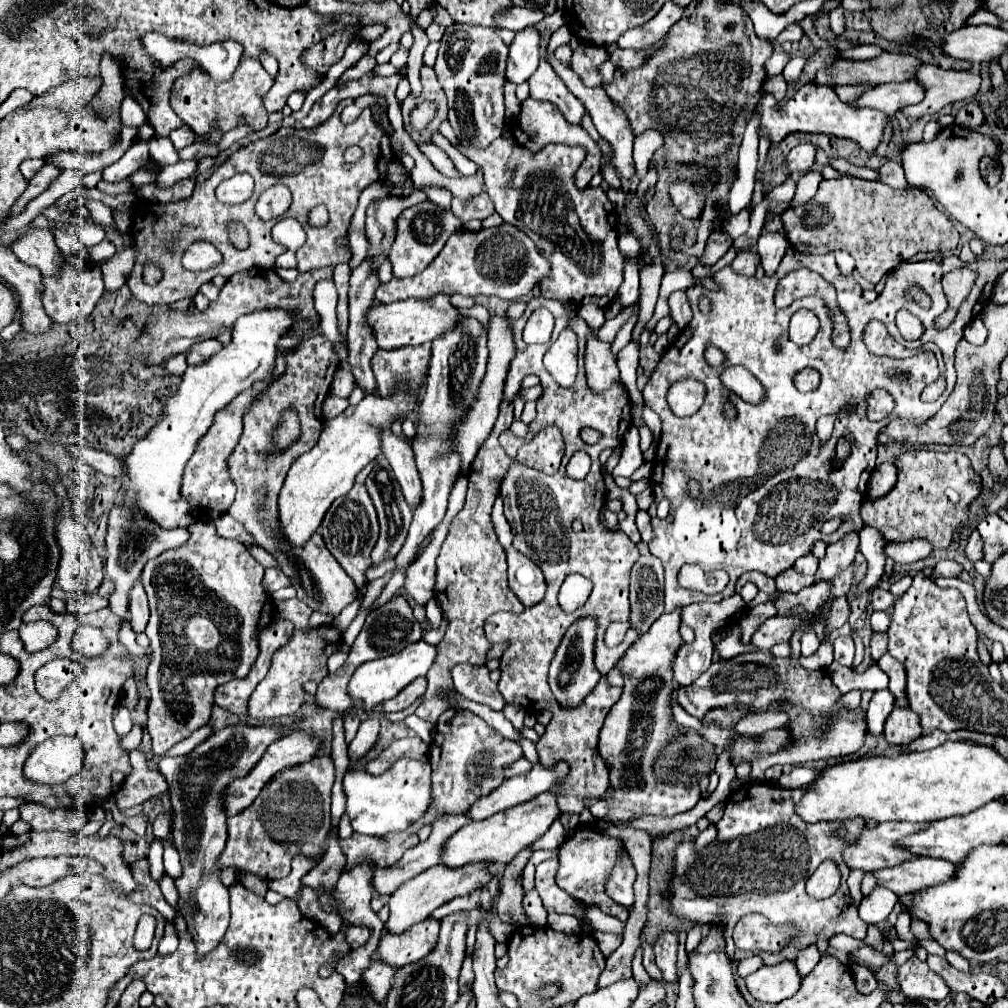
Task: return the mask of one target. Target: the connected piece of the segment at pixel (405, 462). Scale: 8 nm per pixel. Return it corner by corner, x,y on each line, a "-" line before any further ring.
386,432
382,436
382,454
388,458
400,486
404,492
404,498
412,510
416,510
418,502
422,502
422,480
418,478
418,468
414,462
412,448
396,438
392,432

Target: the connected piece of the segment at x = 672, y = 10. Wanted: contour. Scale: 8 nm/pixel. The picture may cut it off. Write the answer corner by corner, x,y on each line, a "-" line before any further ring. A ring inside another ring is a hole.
666,2
662,10
644,26
638,26
634,30
628,30
618,38
618,48
632,48
632,50
650,50
664,34
670,30
674,22
678,22
682,16
682,8
678,8
674,2

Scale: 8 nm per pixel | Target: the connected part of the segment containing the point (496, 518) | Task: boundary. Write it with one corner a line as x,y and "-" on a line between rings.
496,498
496,502
494,502
492,524
494,524
494,530
496,530
496,536
498,536
500,544
504,548
510,548
512,546
512,530
510,530
510,524
506,522
506,518
502,514
502,498

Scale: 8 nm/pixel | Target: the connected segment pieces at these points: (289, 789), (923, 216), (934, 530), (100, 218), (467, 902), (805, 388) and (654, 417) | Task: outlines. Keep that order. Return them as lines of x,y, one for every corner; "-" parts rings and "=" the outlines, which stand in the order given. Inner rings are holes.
318,754
310,762
280,770
260,792
260,796
240,814
228,818
226,848
218,856
218,868
236,868
236,872
250,872
258,878
272,880
290,874
292,858
298,854
316,858
322,850
322,840
330,830
330,788
334,784
334,762
328,754
=
840,176
836,180
822,180
816,196
806,202
804,206
788,208
782,214
784,234
790,242
790,246
798,252
836,252
844,250
856,260
856,270
862,278
870,280
872,284
878,284
882,276
886,276
892,268
906,262
918,252
950,252
958,248
958,230
954,224
946,218
944,212
940,212
934,206
934,200
916,186
906,188
890,188
882,182
870,182
850,176
=
924,448
906,452
898,456
896,466
898,466
896,486
882,498
876,500
872,500
869,496
865,498
860,510
865,525
880,530
884,538
894,538
894,542
910,542
922,538
928,540
938,550
948,548
952,532
962,524
966,516
968,504
982,492
982,478
972,470
968,456
954,448
=
88,199
85,206
90,210
90,215
94,220
111,229
116,229
113,220
113,211
110,207
104,205
101,201
92,199
=
480,890
474,892
472,896
454,898
452,902
448,902
448,904
440,906
438,910
434,910
432,916
438,918
438,920
442,920
442,918
444,918
446,914
450,914
450,912
458,912
458,910
474,910
474,908
478,908
478,906
480,906
=
806,368
806,370
796,374
794,382
796,382
796,388
800,392
812,392
812,390
816,390
820,386
820,374
816,370
812,370
812,368
=
643,404
642,417
653,435
653,442
658,443
661,438
662,422
659,416

